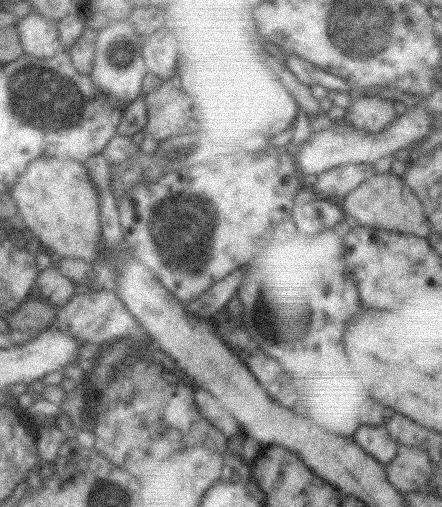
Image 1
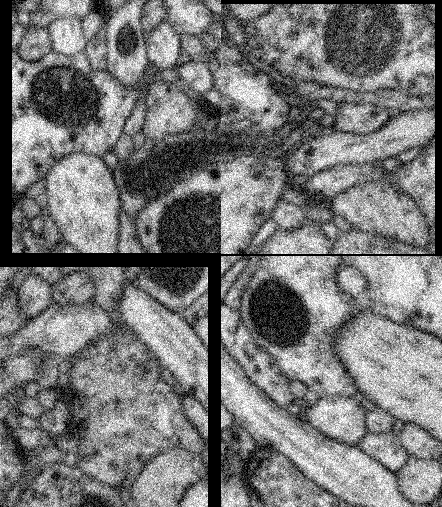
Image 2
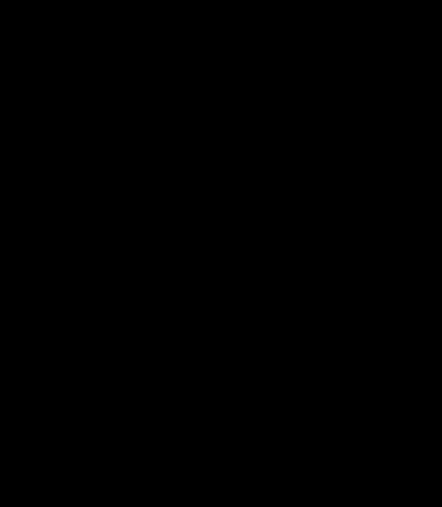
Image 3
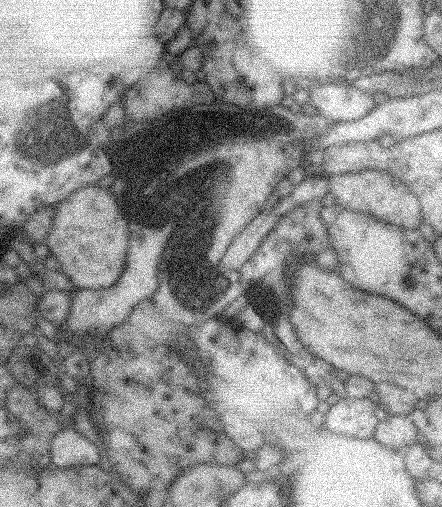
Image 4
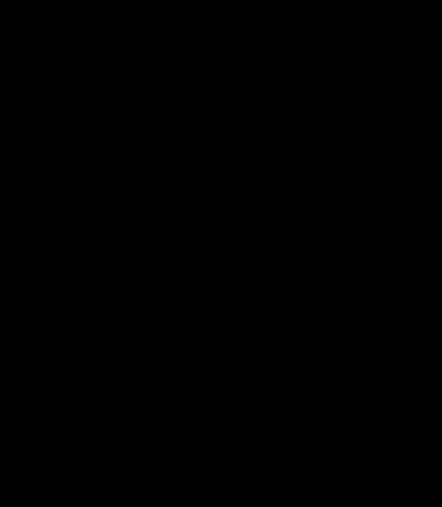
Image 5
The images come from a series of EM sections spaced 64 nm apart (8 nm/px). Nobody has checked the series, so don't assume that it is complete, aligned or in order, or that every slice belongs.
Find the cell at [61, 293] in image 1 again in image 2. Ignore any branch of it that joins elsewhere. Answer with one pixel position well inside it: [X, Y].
[34, 297]

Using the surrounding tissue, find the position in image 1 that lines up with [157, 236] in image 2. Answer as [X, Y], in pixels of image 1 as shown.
[147, 233]

